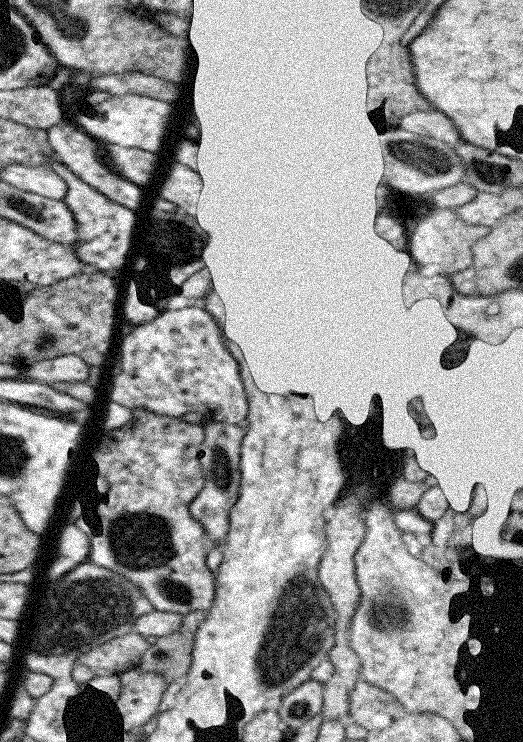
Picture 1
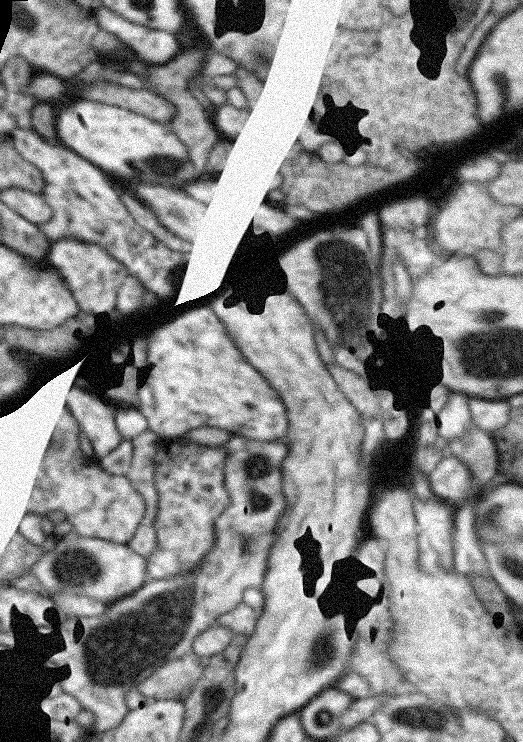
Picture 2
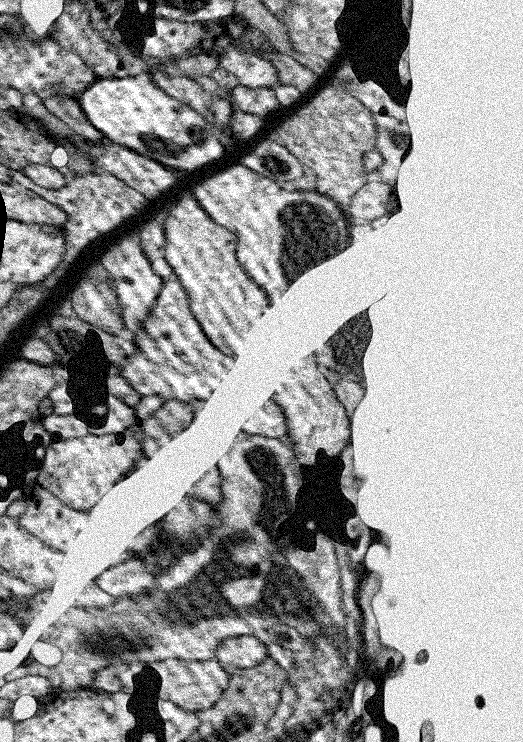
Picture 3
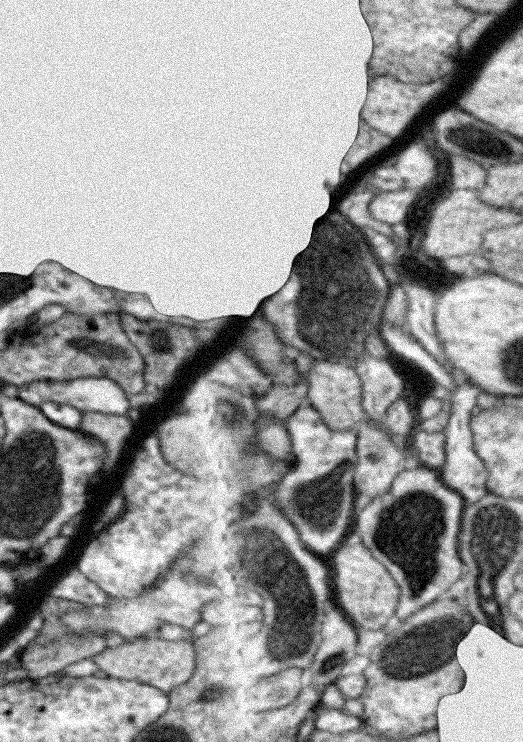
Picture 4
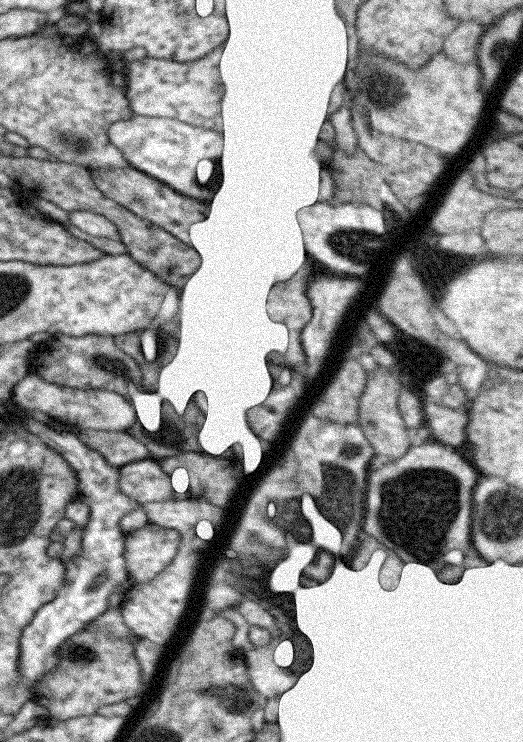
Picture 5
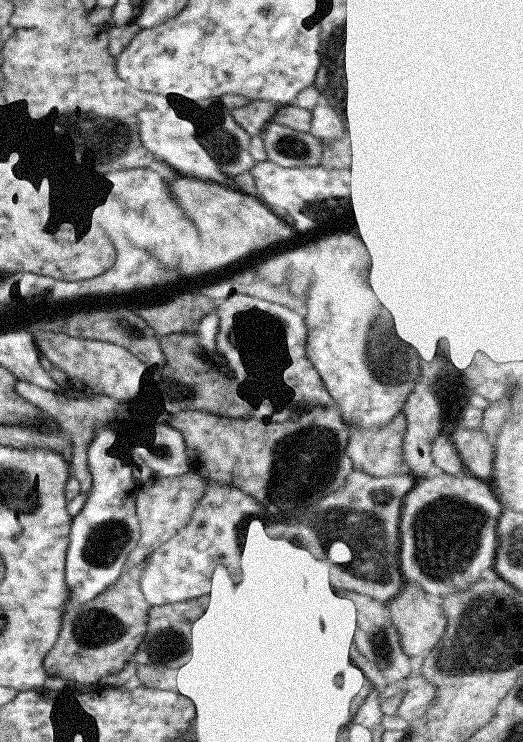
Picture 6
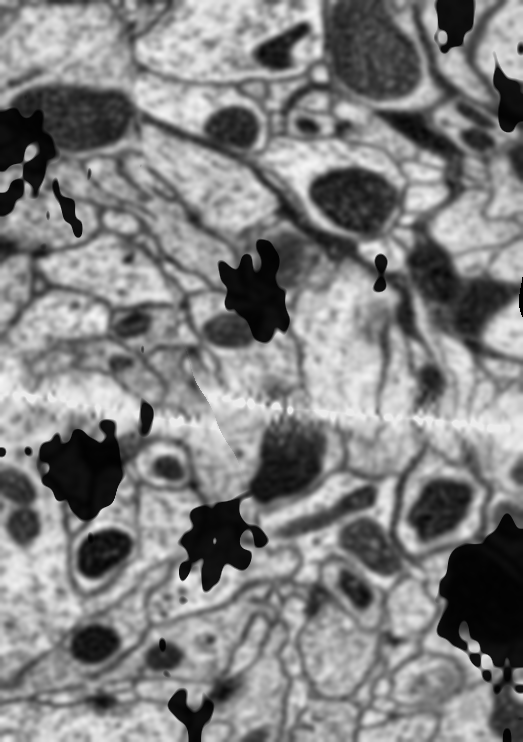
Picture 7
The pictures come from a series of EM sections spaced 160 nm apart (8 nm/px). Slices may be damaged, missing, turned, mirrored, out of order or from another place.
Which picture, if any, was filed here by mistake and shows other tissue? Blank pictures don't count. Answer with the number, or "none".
none

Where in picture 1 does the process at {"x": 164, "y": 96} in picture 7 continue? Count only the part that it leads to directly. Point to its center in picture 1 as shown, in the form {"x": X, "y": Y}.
{"x": 144, "y": 124}

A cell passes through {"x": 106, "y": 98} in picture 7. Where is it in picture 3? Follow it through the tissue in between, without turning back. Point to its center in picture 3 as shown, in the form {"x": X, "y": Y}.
{"x": 44, "y": 69}

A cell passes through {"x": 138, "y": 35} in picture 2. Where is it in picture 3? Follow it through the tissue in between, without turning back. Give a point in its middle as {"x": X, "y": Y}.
{"x": 229, "y": 41}

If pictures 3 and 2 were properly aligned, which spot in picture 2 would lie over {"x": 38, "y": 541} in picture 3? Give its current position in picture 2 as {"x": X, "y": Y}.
{"x": 82, "y": 577}

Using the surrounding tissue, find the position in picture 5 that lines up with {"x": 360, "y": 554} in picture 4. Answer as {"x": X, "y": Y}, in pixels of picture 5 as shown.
{"x": 367, "y": 540}

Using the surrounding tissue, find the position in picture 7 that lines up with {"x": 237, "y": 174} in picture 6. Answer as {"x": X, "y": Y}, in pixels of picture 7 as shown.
{"x": 241, "y": 153}

